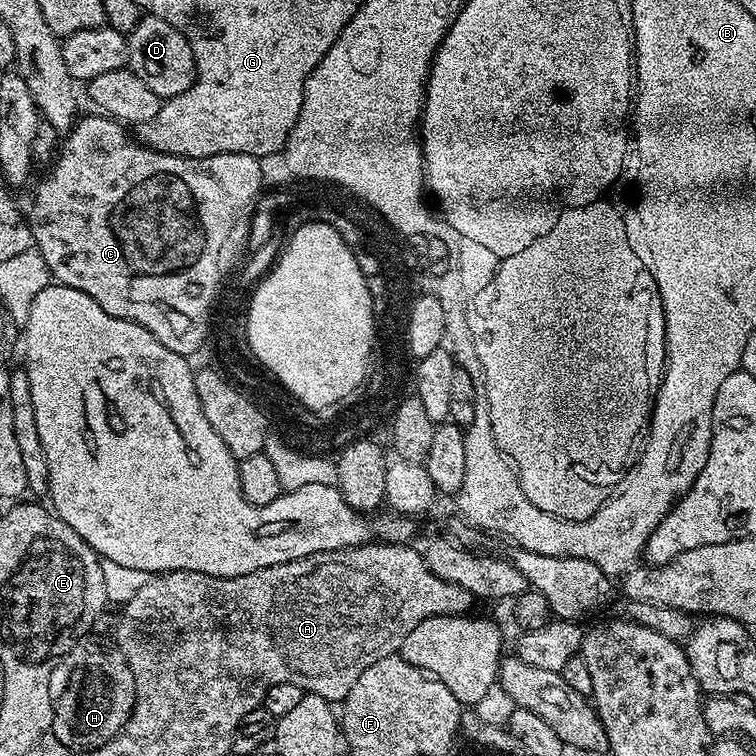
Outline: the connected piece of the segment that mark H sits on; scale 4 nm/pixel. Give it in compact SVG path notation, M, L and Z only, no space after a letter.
M115 646L109 648L92 648L80 660L80 665L72 672L64 693L59 693L54 704L52 714L51 735L55 736L62 746L73 748L76 753L83 753L90 748L100 748L106 742L110 742L124 728L124 724L132 716L132 707L136 701L136 687L134 686L134 674L130 674L130 666L126 658Z

